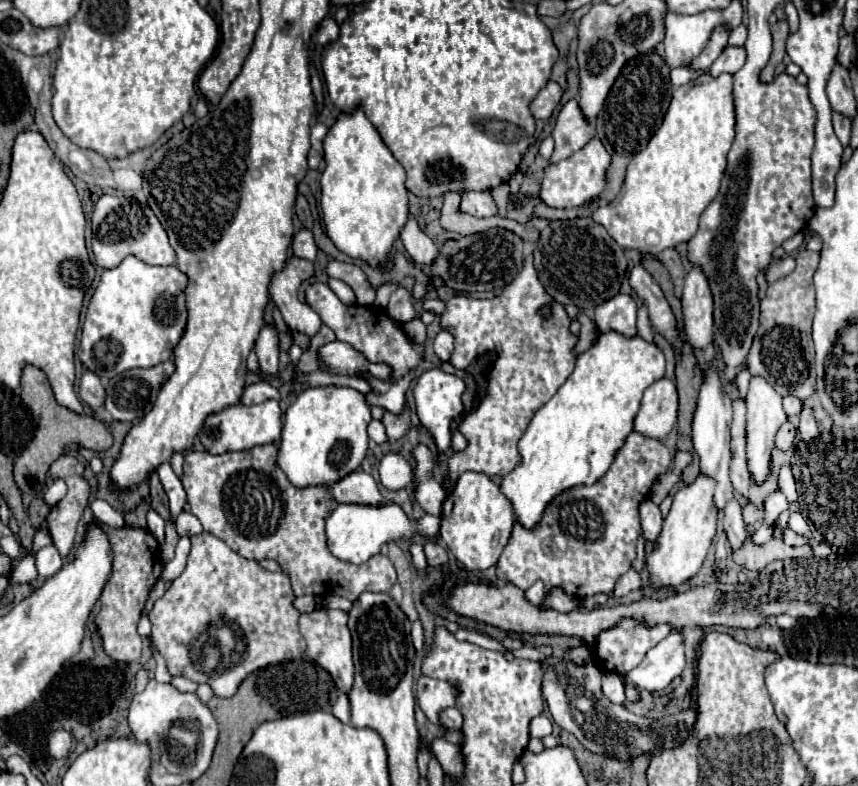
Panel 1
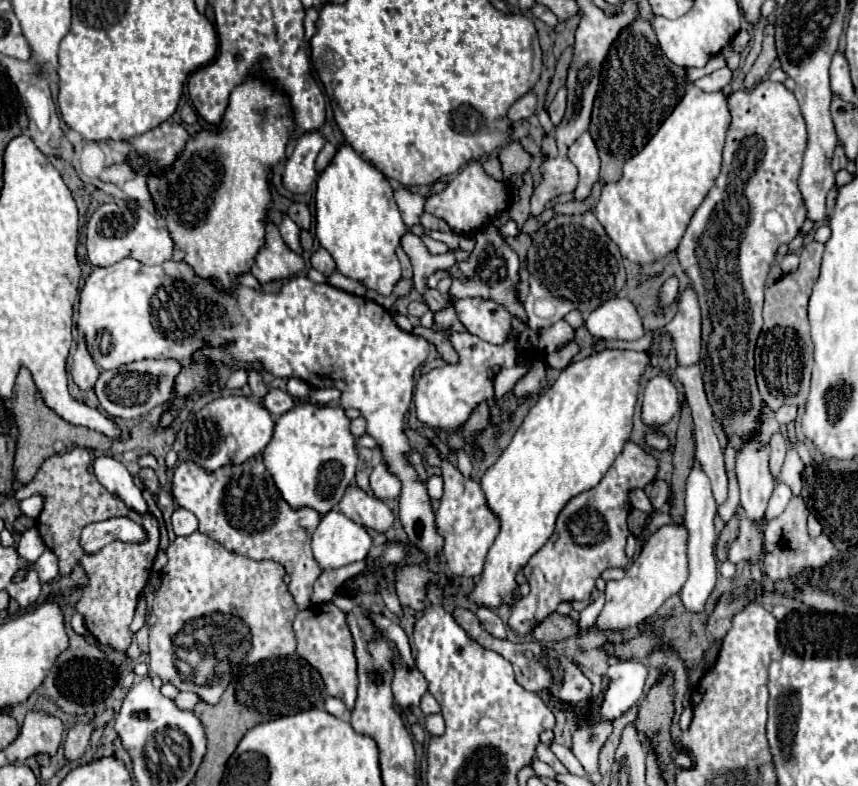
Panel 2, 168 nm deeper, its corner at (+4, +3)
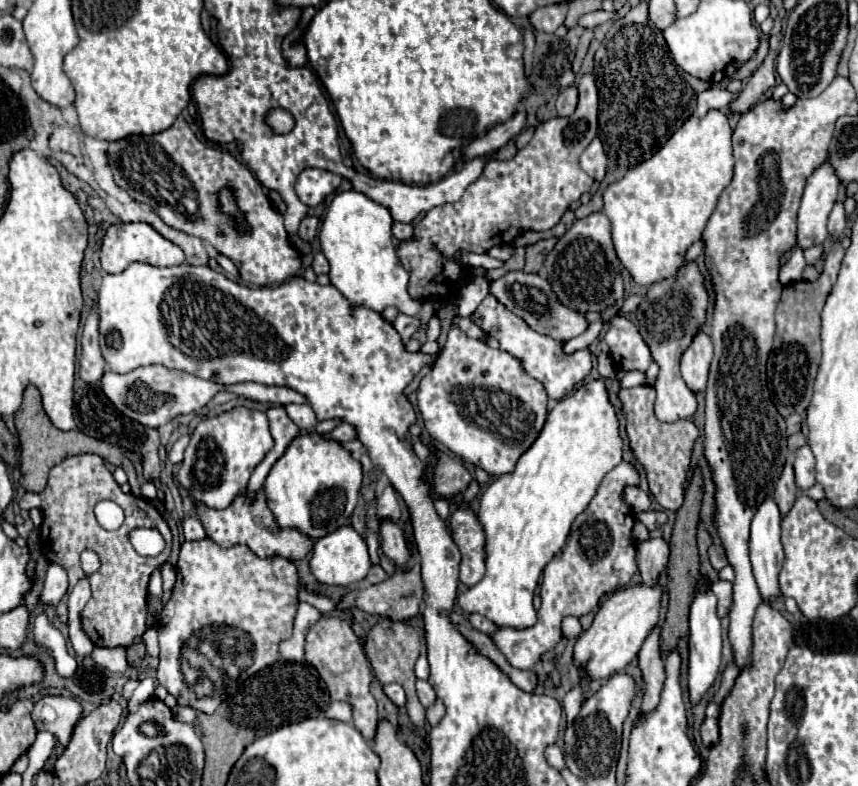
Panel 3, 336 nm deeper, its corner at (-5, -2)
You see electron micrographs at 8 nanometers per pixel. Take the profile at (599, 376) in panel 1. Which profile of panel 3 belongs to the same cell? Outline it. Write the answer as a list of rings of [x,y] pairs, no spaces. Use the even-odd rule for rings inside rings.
[[[603,379],[591,381],[573,391],[569,397],[561,399],[555,409],[549,411],[545,427],[541,429],[537,441],[517,461],[515,471],[497,477],[481,495],[477,519],[485,531],[485,577],[477,585],[463,591],[457,597],[457,605],[465,613],[479,613],[499,627],[533,627],[537,621],[537,613],[533,609],[533,595],[541,571],[565,545],[575,517],[585,511],[601,479],[621,463],[621,455],[623,441],[619,437],[619,421],[615,417],[613,405],[609,403]]]

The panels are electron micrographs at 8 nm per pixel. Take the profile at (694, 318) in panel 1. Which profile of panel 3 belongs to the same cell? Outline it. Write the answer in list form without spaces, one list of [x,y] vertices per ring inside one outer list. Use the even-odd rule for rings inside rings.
[[[701,331],[681,357],[681,375],[693,393],[705,391],[711,357],[713,357],[711,337]]]

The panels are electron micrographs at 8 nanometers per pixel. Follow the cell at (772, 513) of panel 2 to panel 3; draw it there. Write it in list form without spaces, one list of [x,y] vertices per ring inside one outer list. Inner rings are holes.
[[[803,445],[795,451],[793,455],[793,469],[795,469],[795,479],[797,479],[797,487],[809,489],[815,485],[815,461],[813,461],[813,453],[809,449],[809,445]]]

